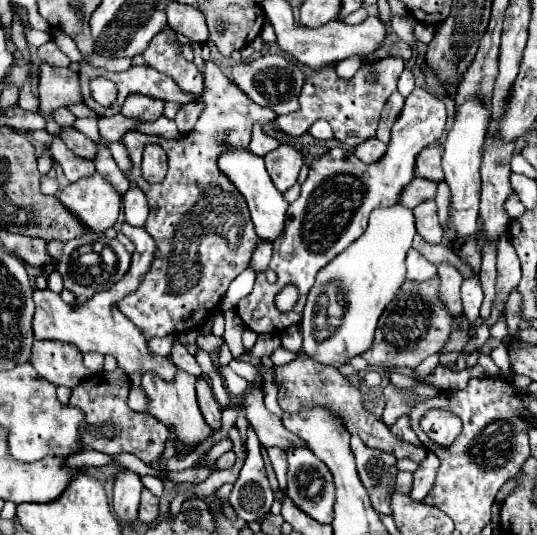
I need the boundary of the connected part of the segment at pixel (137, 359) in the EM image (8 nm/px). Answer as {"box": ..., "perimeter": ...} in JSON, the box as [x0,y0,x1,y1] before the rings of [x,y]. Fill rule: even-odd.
{"box":[32,222,176,380],"perimeter":[[[124,222],[122,224],[122,232],[134,242],[136,250],[132,254],[132,264],[130,270],[124,274],[124,278],[120,278],[110,290],[98,292],[92,298],[78,302],[78,304],[66,304],[60,294],[52,292],[52,290],[34,290],[34,304],[36,304],[36,312],[34,312],[34,320],[32,320],[32,332],[36,340],[60,340],[60,342],[68,342],[74,344],[80,352],[100,352],[100,354],[112,354],[118,364],[128,372],[154,372],[158,376],[162,376],[164,380],[172,380],[176,368],[162,356],[152,356],[148,352],[146,346],[146,338],[142,336],[142,332],[130,324],[130,320],[118,310],[118,302],[136,292],[142,276],[150,270],[150,264],[156,256],[156,240],[138,226],[130,226]]]}

